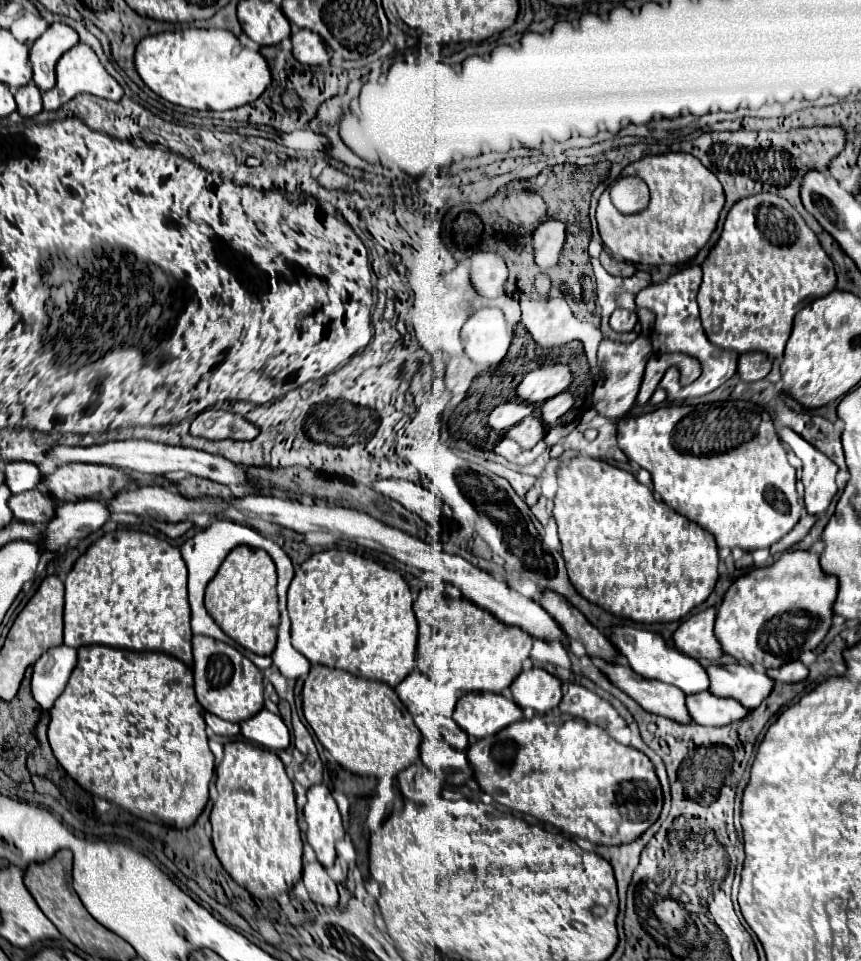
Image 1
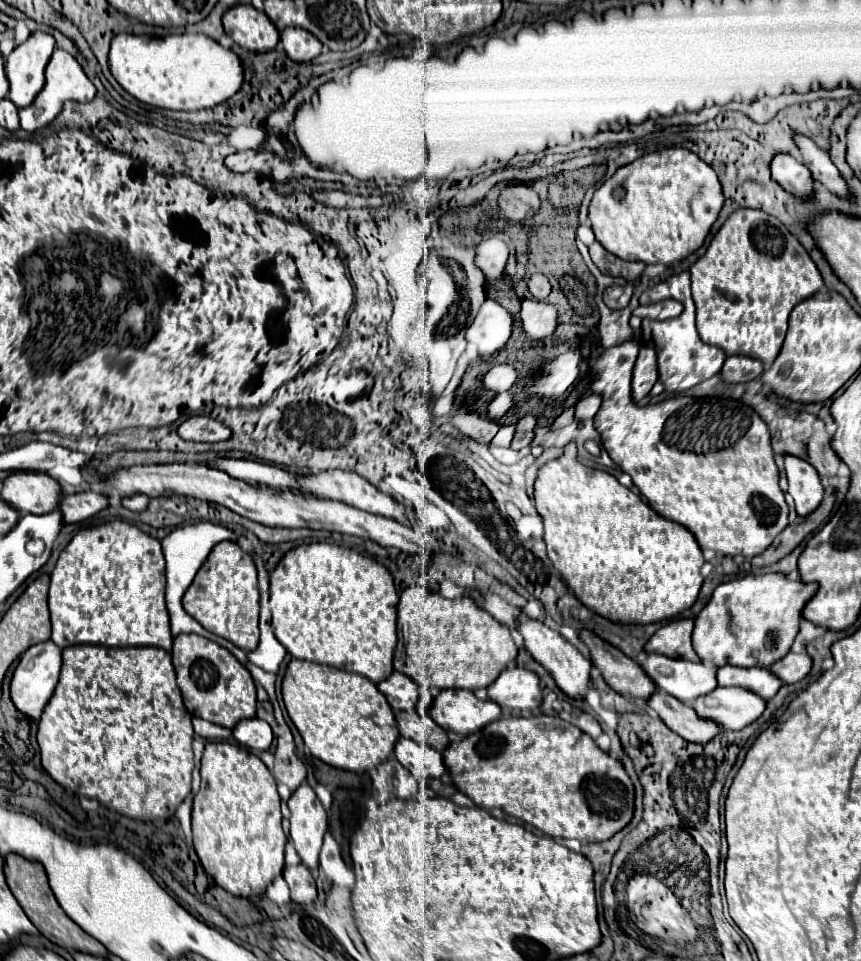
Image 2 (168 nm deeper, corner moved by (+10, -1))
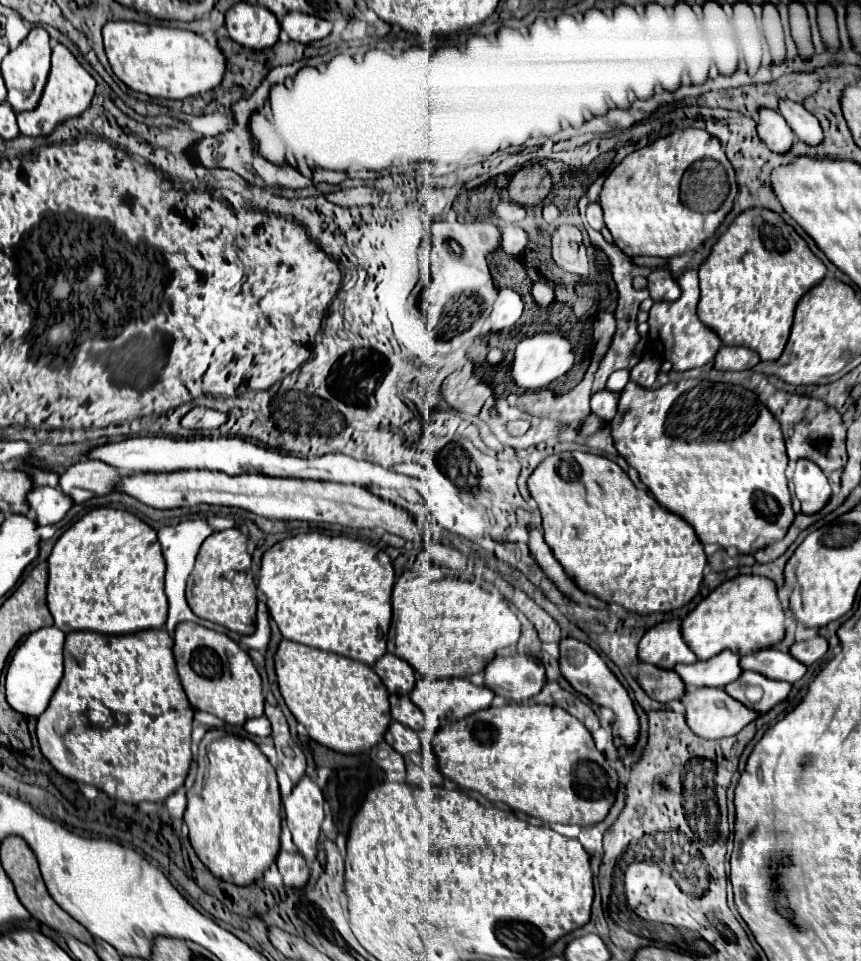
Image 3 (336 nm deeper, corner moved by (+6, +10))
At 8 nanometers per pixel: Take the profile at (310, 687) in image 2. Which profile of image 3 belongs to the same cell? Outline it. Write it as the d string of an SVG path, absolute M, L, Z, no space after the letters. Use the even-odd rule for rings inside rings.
M290 640L280 642L274 660L276 660L276 676L278 676L280 692L286 700L286 706L296 716L296 720L308 730L308 736L312 740L342 754L360 754L384 740L384 732L392 722L388 690L370 666L356 662L352 658L338 656L334 652L324 652Z

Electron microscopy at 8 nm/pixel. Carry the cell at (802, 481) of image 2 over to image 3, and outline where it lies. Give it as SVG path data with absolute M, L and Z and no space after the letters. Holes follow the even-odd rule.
M796 460L792 482L796 486L796 498L800 500L804 514L816 514L832 496L828 478L812 460Z

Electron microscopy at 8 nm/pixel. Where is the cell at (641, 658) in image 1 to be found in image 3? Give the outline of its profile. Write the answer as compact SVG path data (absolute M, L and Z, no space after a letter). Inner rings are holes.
M724 650L710 660L698 660L694 664L676 664L674 672L688 686L722 688L728 682L734 682L742 674L738 658L740 656L732 654L730 650Z

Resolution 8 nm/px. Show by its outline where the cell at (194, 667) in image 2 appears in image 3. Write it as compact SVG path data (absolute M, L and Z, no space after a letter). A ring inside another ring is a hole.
M194 622L176 626L174 656L178 656L178 674L192 708L216 714L226 724L244 724L264 714L264 696L260 674L248 656L226 634L208 630Z

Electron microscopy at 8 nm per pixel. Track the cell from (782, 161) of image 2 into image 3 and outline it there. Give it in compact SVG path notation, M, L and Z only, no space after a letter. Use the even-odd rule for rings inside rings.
M760 110L758 136L776 154L786 154L794 144L794 132L774 110Z

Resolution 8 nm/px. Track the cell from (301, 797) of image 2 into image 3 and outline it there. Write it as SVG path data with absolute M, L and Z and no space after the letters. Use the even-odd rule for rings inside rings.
M304 776L292 794L284 800L286 822L292 832L292 840L308 864L316 860L320 824L324 820L324 794L322 790Z

